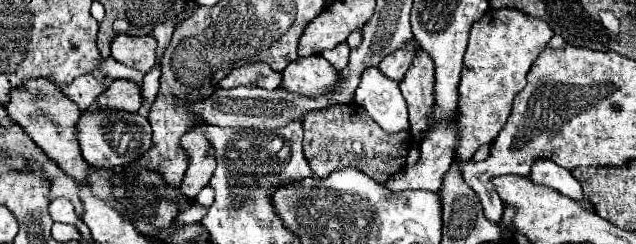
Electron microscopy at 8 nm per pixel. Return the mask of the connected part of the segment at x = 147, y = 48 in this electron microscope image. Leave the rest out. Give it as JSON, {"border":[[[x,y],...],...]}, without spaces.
{"border":[[[117,34],[111,42],[111,56],[129,68],[149,72],[155,62],[155,38]]]}

